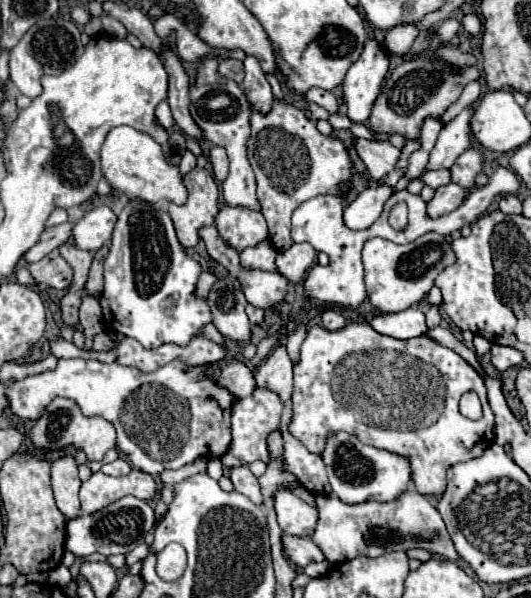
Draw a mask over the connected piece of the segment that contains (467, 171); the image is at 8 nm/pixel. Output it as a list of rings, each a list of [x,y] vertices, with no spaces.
[[[478,146],[468,148],[464,154],[458,156],[458,160],[454,162],[452,170],[452,182],[456,182],[458,186],[472,190],[474,188],[474,178],[482,172],[484,168],[484,154]]]

